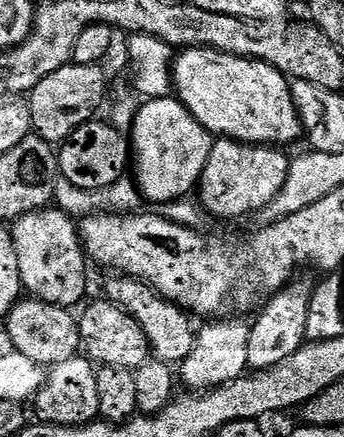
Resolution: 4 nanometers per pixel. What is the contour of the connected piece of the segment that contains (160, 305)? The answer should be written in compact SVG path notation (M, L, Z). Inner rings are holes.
M119 273L111 277L113 279L105 285L103 294L111 303L117 303L122 310L130 313L134 321L144 326L144 332L148 335L155 358L169 365L179 365L186 357L190 357L198 334L197 324L192 324L193 316L177 303L171 303L159 291L154 290L148 283L143 283L141 279Z

